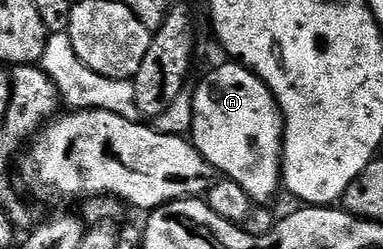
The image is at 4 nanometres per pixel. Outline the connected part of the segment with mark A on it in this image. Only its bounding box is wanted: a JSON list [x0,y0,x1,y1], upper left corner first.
[191,61,285,205]

